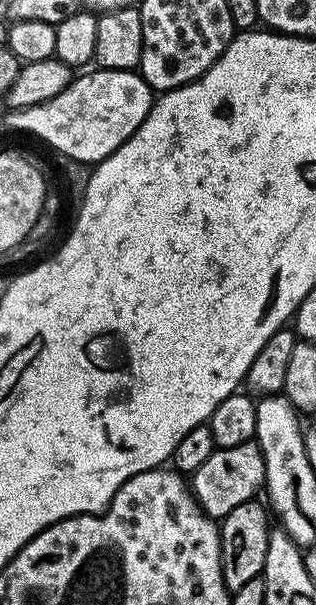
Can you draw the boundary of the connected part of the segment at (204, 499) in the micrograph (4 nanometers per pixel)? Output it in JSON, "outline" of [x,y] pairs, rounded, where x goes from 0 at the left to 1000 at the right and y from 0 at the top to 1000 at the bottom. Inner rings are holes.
{"outline":[[[813,731],[772,736],[734,736],[680,742],[671,755],[608,782],[614,825],[649,851],[680,861],[699,861],[747,835],[772,835],[807,823],[813,812],[832,810],[842,795],[842,770],[829,744]]]}

